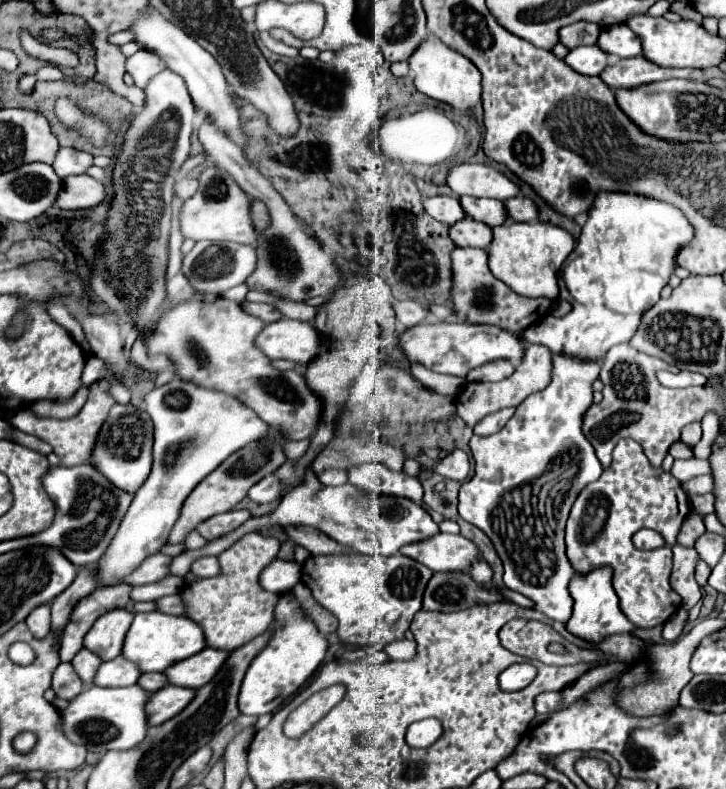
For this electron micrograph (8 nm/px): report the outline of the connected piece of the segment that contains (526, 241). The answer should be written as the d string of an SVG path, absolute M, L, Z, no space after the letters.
M535 221L535 223L505 223L493 229L493 245L489 253L491 273L505 281L515 293L525 297L547 297L555 301L559 297L559 269L575 247L575 239L569 231Z

